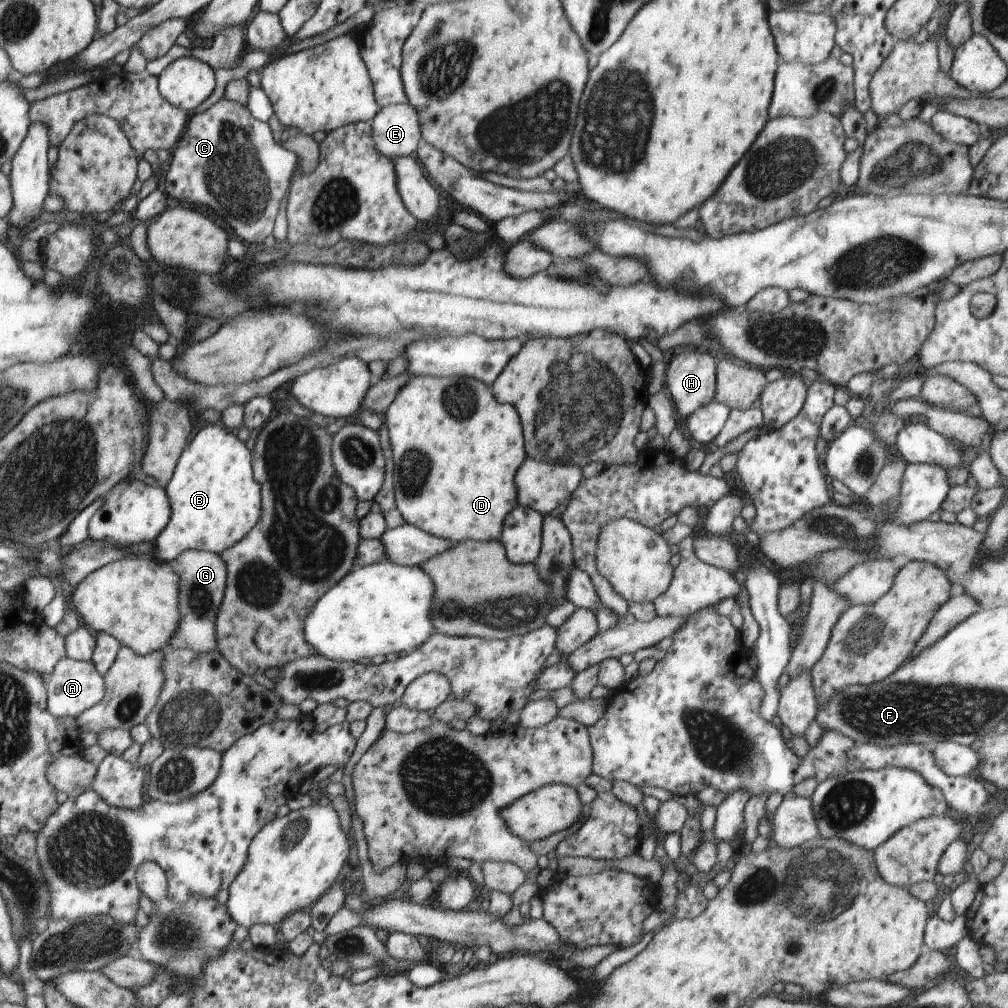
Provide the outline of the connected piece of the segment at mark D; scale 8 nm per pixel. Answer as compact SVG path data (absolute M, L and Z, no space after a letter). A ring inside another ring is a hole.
M411 377L402 386L402 390L396 394L392 404L384 412L383 423L388 428L388 438L390 438L390 446L392 447L396 506L405 522L434 536L450 539L453 544L468 539L475 541L500 541L504 519L518 505L514 476L516 476L516 470L522 466L522 463L527 458L522 424L520 424L520 417L518 412L516 412L516 407L510 403L498 402L492 394L491 386L484 384L479 379L470 377Z

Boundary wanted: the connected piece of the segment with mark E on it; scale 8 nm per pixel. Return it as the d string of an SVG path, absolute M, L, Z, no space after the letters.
M410 103L381 107L371 120L371 130L376 150L391 161L394 158L415 156L422 140L417 110Z

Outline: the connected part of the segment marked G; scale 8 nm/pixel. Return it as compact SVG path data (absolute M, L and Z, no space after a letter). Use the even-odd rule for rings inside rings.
M190 549L168 564L176 570L176 574L180 574L179 578L184 578L184 622L180 622L179 632L165 651L190 648L196 652L210 652L218 649L219 637L214 620L226 590L228 570L224 560L212 551Z

